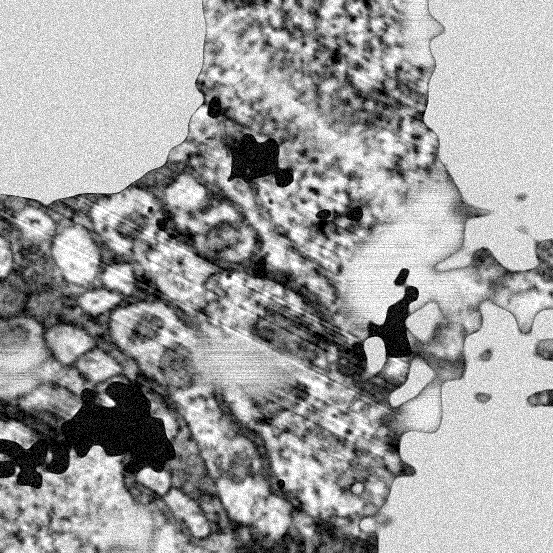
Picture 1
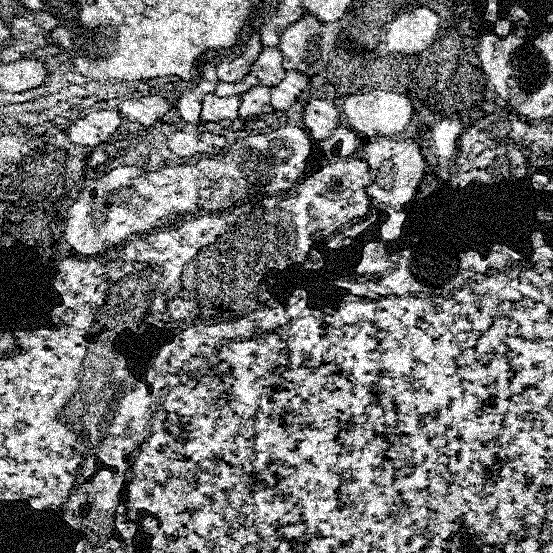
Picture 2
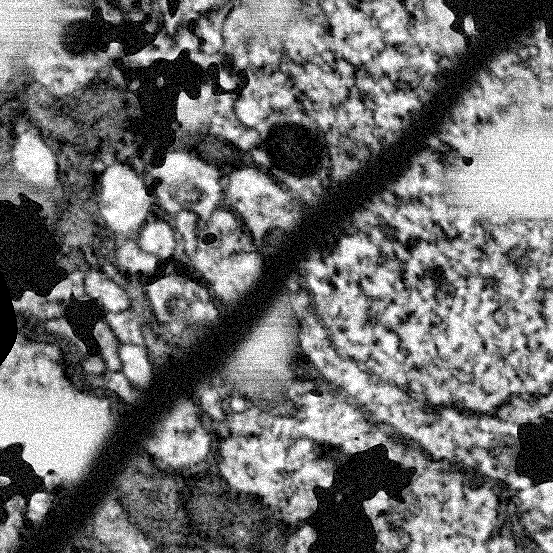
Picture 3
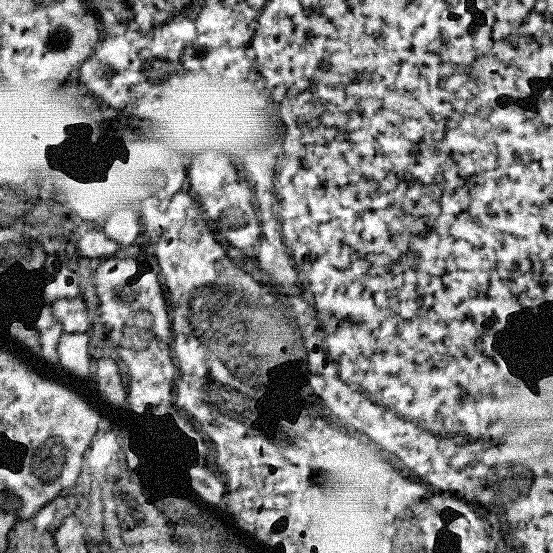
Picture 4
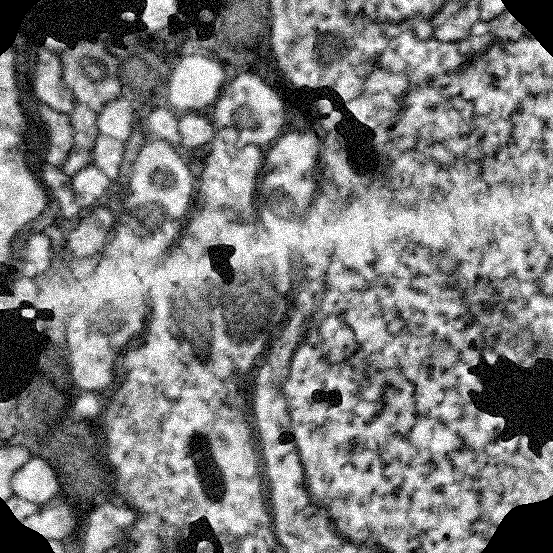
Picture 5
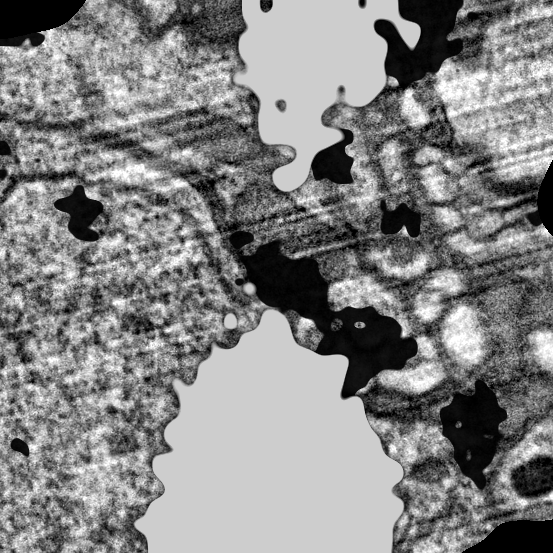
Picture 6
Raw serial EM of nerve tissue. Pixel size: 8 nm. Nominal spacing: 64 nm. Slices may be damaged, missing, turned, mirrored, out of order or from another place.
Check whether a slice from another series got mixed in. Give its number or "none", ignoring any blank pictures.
none

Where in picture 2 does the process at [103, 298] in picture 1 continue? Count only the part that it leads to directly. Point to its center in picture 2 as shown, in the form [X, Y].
[320, 119]

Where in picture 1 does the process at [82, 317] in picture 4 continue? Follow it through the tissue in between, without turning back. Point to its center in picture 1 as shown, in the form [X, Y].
[98, 365]

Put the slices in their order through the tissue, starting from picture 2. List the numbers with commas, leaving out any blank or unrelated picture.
2, 6, 3, 4, 5, 1

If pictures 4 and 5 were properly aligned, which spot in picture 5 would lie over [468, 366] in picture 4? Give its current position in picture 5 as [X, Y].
[375, 470]

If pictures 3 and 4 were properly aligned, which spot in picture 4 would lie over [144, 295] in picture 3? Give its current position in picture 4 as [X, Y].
[102, 281]

